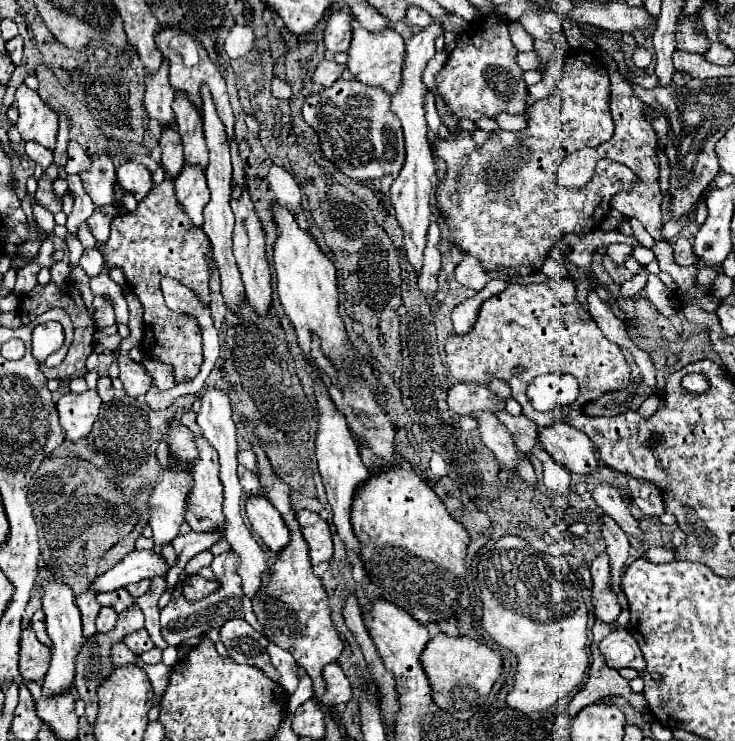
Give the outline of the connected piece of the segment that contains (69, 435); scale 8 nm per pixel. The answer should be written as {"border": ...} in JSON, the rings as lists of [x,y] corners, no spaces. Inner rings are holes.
{"border":[[[84,391],[84,393],[64,393],[56,407],[60,415],[60,425],[66,431],[66,439],[78,441],[86,437],[98,417],[102,399],[96,391]]]}

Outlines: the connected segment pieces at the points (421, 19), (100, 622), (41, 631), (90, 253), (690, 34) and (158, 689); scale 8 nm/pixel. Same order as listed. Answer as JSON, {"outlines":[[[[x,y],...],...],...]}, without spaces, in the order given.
{"outlines":[[[[410,7],[410,9],[406,11],[406,19],[408,19],[408,21],[412,21],[414,25],[420,25],[420,27],[428,27],[432,17],[430,17],[426,11],[422,11],[420,7]]],[[[102,607],[102,609],[100,609],[100,615],[98,615],[98,619],[96,619],[96,629],[98,629],[100,633],[106,633],[106,631],[114,629],[116,619],[118,619],[118,613],[116,613],[114,609]]],[[[40,609],[40,611],[36,611],[34,613],[34,617],[32,617],[32,629],[34,629],[34,633],[36,633],[36,637],[44,643],[44,645],[48,645],[48,647],[52,647],[52,639],[48,637],[48,633],[46,633],[46,619],[44,619],[44,611]]],[[[88,249],[80,257],[80,267],[88,273],[88,277],[98,277],[102,271],[102,263],[104,263],[104,259],[98,249]]],[[[694,15],[686,17],[684,23],[676,25],[676,49],[690,53],[704,53],[708,47],[708,39],[704,31],[696,31]]],[[[158,663],[158,665],[142,665],[140,667],[146,667],[146,673],[148,673],[148,679],[152,683],[152,689],[154,689],[154,705],[162,699],[166,687],[168,687],[168,681],[170,681],[170,675],[172,675],[172,669],[164,663]]]]}

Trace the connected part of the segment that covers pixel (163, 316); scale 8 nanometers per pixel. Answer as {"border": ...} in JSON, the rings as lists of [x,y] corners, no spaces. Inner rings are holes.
{"border":[[[164,179],[160,187],[154,187],[136,211],[124,215],[122,219],[114,219],[114,223],[110,225],[110,239],[102,245],[106,265],[110,269],[122,267],[128,283],[132,285],[132,291],[142,301],[144,325],[150,331],[146,333],[144,341],[141,341],[143,354],[160,355],[164,363],[174,365],[174,375],[178,383],[182,383],[184,379],[194,379],[198,375],[204,361],[202,337],[196,319],[178,315],[166,307],[160,283],[164,277],[176,279],[178,283],[186,285],[188,289],[200,295],[202,301],[209,306],[210,261],[206,257],[208,251],[210,247],[206,241],[206,233],[200,227],[194,227],[194,223],[190,223],[186,211],[176,201],[174,183],[170,179]]]}

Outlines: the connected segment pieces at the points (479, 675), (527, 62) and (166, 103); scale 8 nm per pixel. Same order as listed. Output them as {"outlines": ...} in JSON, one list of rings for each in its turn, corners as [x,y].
{"outlines":[[[[438,633],[430,639],[426,651],[422,653],[422,667],[426,667],[426,675],[430,675],[430,683],[434,685],[434,701],[438,707],[450,711],[456,719],[468,721],[488,703],[490,691],[502,673],[502,655],[476,639]]],[[[536,51],[520,53],[516,59],[518,59],[518,65],[520,65],[524,71],[528,71],[528,69],[536,69],[536,67],[542,65],[542,57],[540,57]]],[[[164,59],[156,73],[146,75],[144,107],[148,111],[148,117],[158,119],[162,125],[174,123],[174,111],[172,111],[174,89],[168,79],[168,69],[170,69],[170,61]]]]}

